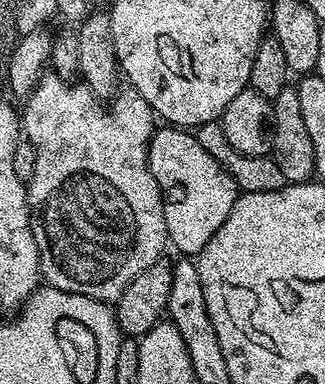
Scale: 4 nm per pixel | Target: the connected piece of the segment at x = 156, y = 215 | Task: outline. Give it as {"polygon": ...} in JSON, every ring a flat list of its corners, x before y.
{"polygon":[[46,72,37,81,32,94,24,99,23,102,23,106,25,106,25,110,23,108,23,113,21,114,23,138,24,141,29,142,35,148,35,172,27,180,29,219,31,220,31,228,35,236,35,244,39,248,39,256,41,257,42,279,57,290,91,296,100,302,113,304,120,298,122,292,127,288,127,284,131,284,131,280,135,280,135,276,139,276,139,272,151,268,151,264,159,261,162,255,164,255,161,253,164,252,165,246,167,250,163,200,159,192,159,184,155,180,155,176,151,176,151,168,149,167,149,141,155,129,155,115,151,107,147,104,147,100,143,100,143,96,139,96,139,92,135,89,122,89,108,103,108,106,110,105,109,110,104,110,101,107,104,105,85,85,69,85,73,84,70,84,66,79,60,78,58,74]]}

